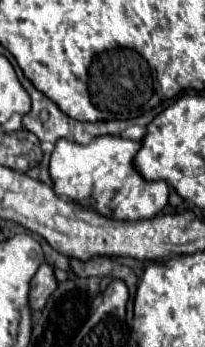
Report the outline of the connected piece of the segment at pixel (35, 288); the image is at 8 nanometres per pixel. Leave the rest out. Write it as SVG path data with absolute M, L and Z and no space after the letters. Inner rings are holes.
M48 263L40 265L38 273L34 275L32 287L30 287L30 307L34 311L42 309L56 289L58 289L58 279L54 275L54 267Z

